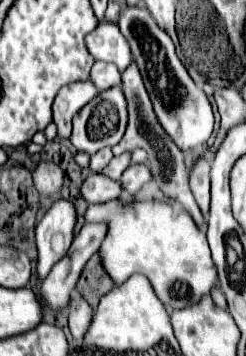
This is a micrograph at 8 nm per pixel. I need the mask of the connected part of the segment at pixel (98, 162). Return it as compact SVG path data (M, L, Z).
M105 147L105 149L101 149L101 151L97 151L95 155L91 155L91 161L89 161L89 169L93 171L93 173L99 173L109 161L111 161L111 157L113 157L113 153L111 153L111 147Z

